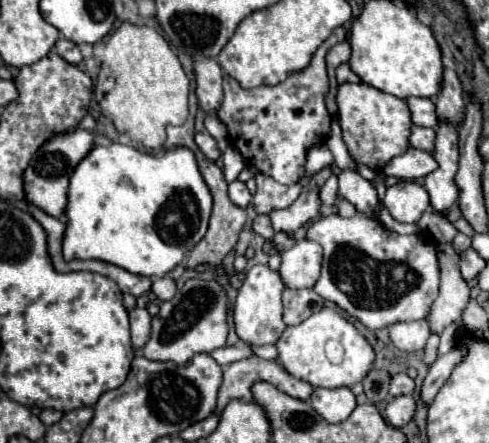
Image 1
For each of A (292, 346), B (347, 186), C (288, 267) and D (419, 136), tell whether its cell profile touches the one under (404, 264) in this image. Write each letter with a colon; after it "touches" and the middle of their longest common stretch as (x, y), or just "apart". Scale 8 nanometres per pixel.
A: touches (340, 311)
B: touches (367, 214)
C: touches (322, 258)
D: apart

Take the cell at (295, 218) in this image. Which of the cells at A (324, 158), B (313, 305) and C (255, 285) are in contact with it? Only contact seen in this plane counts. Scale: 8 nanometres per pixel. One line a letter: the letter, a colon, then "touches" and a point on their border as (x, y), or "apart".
A: touches (319, 171)
B: apart
C: apart

